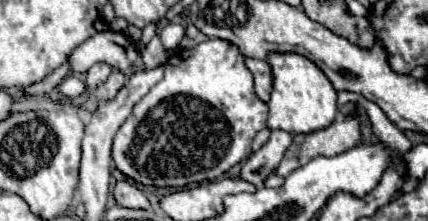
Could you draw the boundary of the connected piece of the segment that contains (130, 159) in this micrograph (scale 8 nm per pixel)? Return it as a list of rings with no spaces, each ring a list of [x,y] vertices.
[[[205,40],[191,50],[177,50],[165,62],[165,76],[145,98],[141,98],[131,116],[119,128],[113,140],[111,160],[129,180],[143,186],[177,188],[217,180],[229,168],[251,154],[251,142],[267,126],[267,104],[253,94],[253,74],[243,64],[243,54],[225,40]]]

